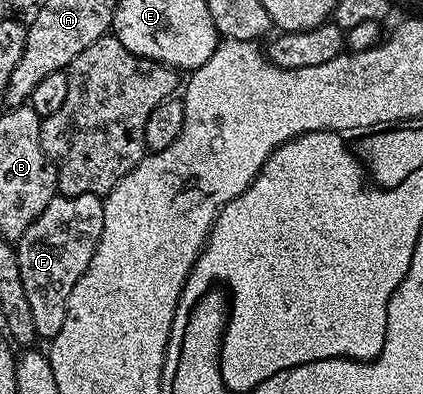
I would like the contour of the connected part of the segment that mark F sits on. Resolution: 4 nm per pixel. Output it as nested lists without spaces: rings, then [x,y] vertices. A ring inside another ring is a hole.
[[[56,194],[55,199],[45,205],[42,213],[18,239],[21,282],[40,340],[50,341],[61,333],[69,293],[73,293],[73,285],[77,285],[81,273],[85,273],[89,261],[93,261],[104,225],[105,213],[100,196]]]

